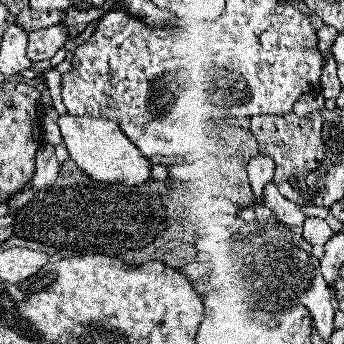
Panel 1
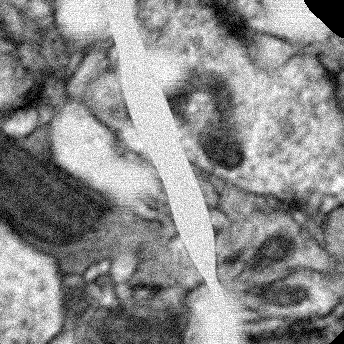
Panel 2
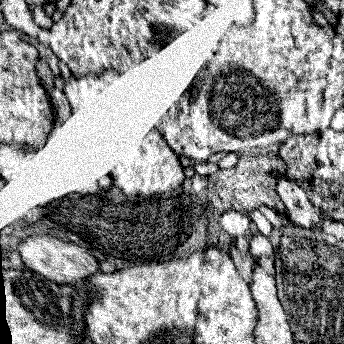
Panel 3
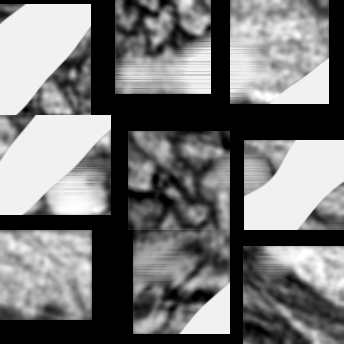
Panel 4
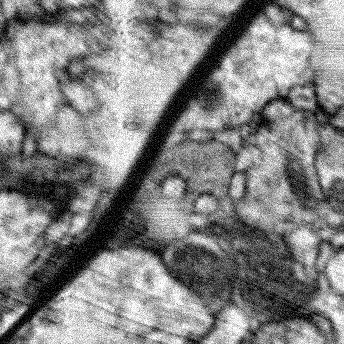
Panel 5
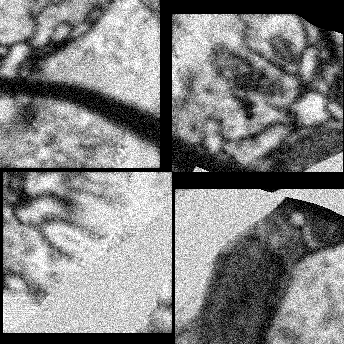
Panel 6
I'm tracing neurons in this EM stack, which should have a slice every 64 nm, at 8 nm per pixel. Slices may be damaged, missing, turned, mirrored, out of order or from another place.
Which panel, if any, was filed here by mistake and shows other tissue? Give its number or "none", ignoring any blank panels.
4

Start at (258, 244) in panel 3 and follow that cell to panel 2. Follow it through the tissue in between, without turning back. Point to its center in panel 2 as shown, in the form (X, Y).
(107, 298)

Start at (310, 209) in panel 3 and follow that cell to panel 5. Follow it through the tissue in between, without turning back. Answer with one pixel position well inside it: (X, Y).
(249, 157)

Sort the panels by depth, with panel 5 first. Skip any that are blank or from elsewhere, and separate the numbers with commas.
5, 6, 2, 1, 3

